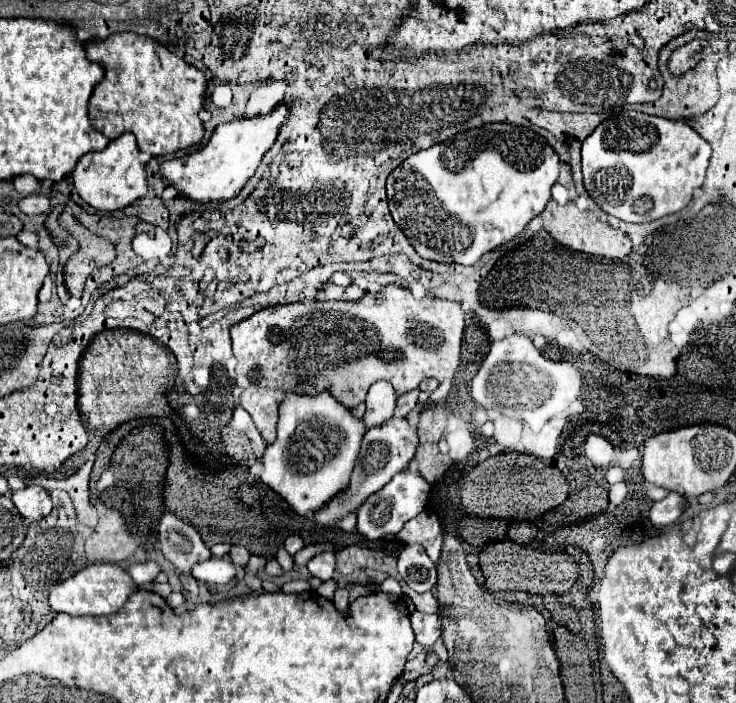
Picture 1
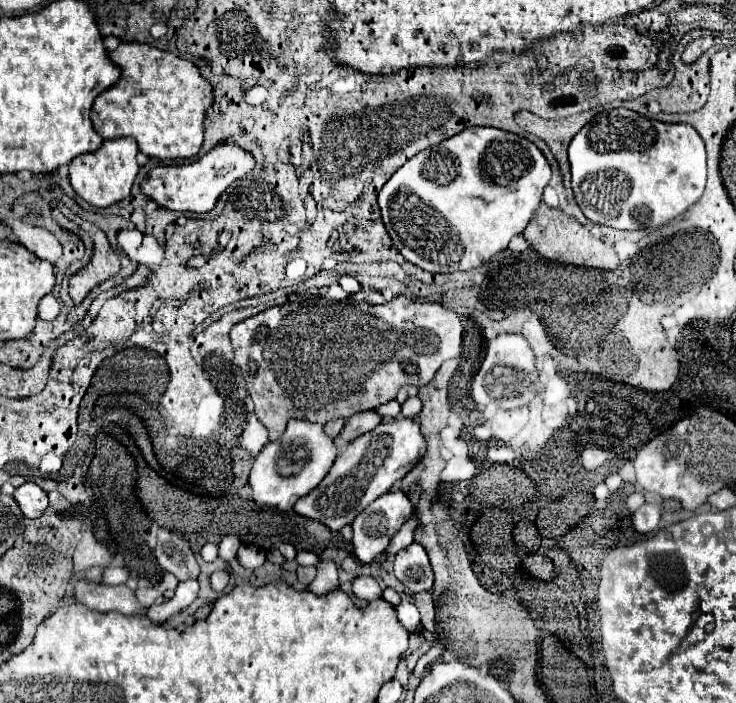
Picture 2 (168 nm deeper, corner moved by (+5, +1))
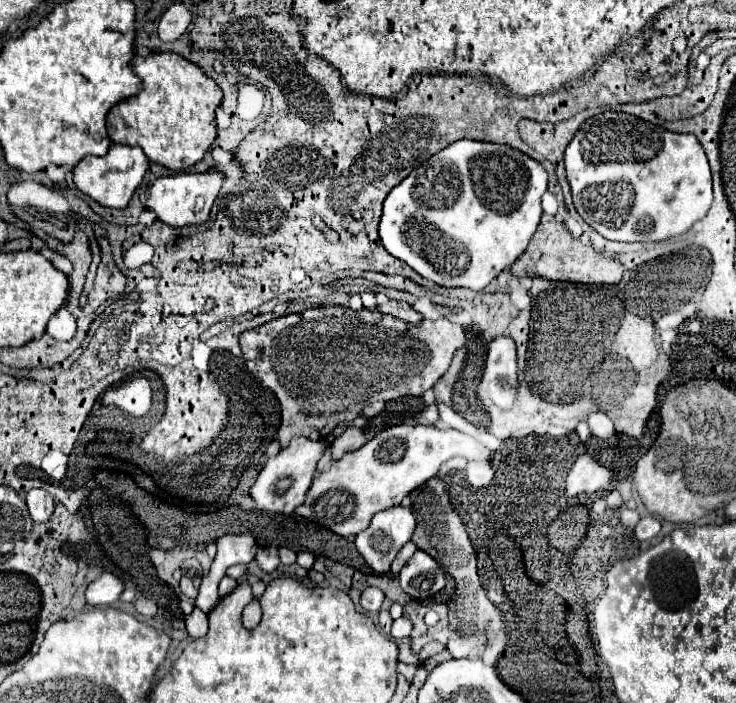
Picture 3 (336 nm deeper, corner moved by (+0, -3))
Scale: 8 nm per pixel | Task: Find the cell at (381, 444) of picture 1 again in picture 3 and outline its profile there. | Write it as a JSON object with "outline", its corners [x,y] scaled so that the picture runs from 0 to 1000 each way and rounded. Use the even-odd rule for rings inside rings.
{"outline":[[[553,600],[523,609],[496,634],[469,646],[463,654],[452,657],[444,671],[436,671],[433,680],[425,683],[414,714],[404,720],[401,728],[461,762],[488,760],[512,728],[542,720],[564,694],[591,680],[602,657],[632,643],[635,623],[624,612],[599,612],[577,603],[558,606]]]}

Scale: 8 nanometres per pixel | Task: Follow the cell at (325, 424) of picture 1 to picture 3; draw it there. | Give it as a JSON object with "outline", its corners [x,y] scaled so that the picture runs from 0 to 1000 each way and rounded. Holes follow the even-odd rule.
{"outline":[[[398,623],[390,637],[385,637],[374,651],[368,651],[349,677],[349,686],[341,694],[341,706],[346,711],[346,723],[357,728],[395,731],[412,711],[423,691],[428,663],[442,643],[442,629],[428,629],[420,623]]]}

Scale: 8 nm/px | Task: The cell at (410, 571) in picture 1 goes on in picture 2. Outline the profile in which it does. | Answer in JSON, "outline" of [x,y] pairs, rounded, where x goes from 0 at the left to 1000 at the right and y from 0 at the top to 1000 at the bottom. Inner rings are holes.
{"outline":[[[560,771],[554,780],[549,780],[538,788],[535,817],[560,842],[576,842],[576,839],[584,842],[587,839],[590,817],[587,817],[579,782],[568,771]]]}

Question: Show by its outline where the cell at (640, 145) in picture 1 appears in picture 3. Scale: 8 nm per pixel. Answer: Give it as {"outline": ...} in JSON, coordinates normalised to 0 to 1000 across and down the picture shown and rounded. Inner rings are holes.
{"outline":[[[819,159],[789,176],[768,213],[768,245],[789,310],[836,344],[898,344],[931,333],[966,296],[966,242],[942,191],[917,191],[846,159]]]}

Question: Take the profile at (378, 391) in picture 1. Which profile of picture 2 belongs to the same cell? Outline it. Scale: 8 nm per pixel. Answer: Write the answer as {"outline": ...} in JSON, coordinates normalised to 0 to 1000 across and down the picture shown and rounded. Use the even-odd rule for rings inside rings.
{"outline":[[[495,583],[495,586],[484,586],[484,592],[476,592],[467,612],[462,615],[462,623],[470,629],[484,626],[486,620],[508,612],[514,603],[519,600],[519,592],[511,583]]]}

